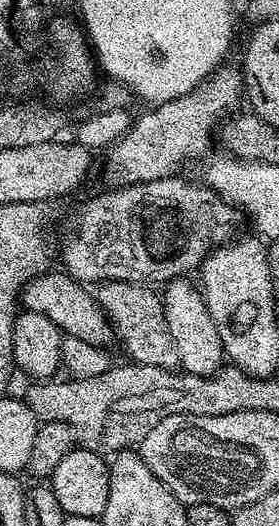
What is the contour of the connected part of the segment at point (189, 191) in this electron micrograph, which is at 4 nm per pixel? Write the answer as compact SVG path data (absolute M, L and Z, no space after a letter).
M181 177L105 189L109 191L87 200L81 212L70 221L61 239L64 270L85 285L100 285L106 281L165 285L178 277L188 276L188 271L196 272L216 247L225 246L238 234L237 222L243 219L243 215L207 185L188 183L185 179L177 178Z

